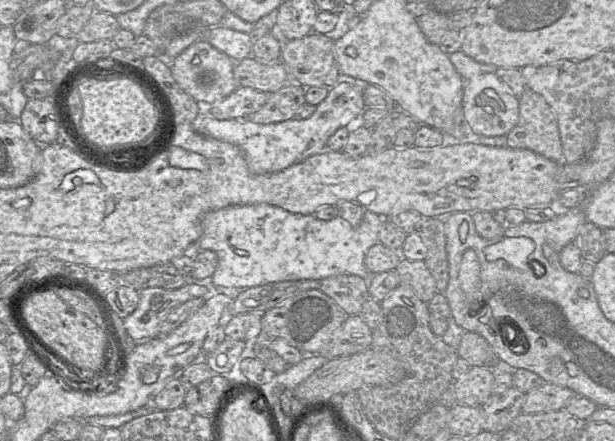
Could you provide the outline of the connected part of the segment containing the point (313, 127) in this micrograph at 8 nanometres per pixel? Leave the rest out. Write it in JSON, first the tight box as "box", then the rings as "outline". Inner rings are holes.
{"box":[193,83,366,174],"outline":[[[337,83],[329,89],[326,98],[316,106],[314,113],[303,120],[289,120],[258,124],[244,118],[218,120],[206,112],[200,112],[193,121],[193,128],[204,136],[228,142],[238,147],[254,174],[269,174],[318,154],[326,147],[329,137],[339,128],[345,127],[366,108],[363,88],[366,83]]]}

